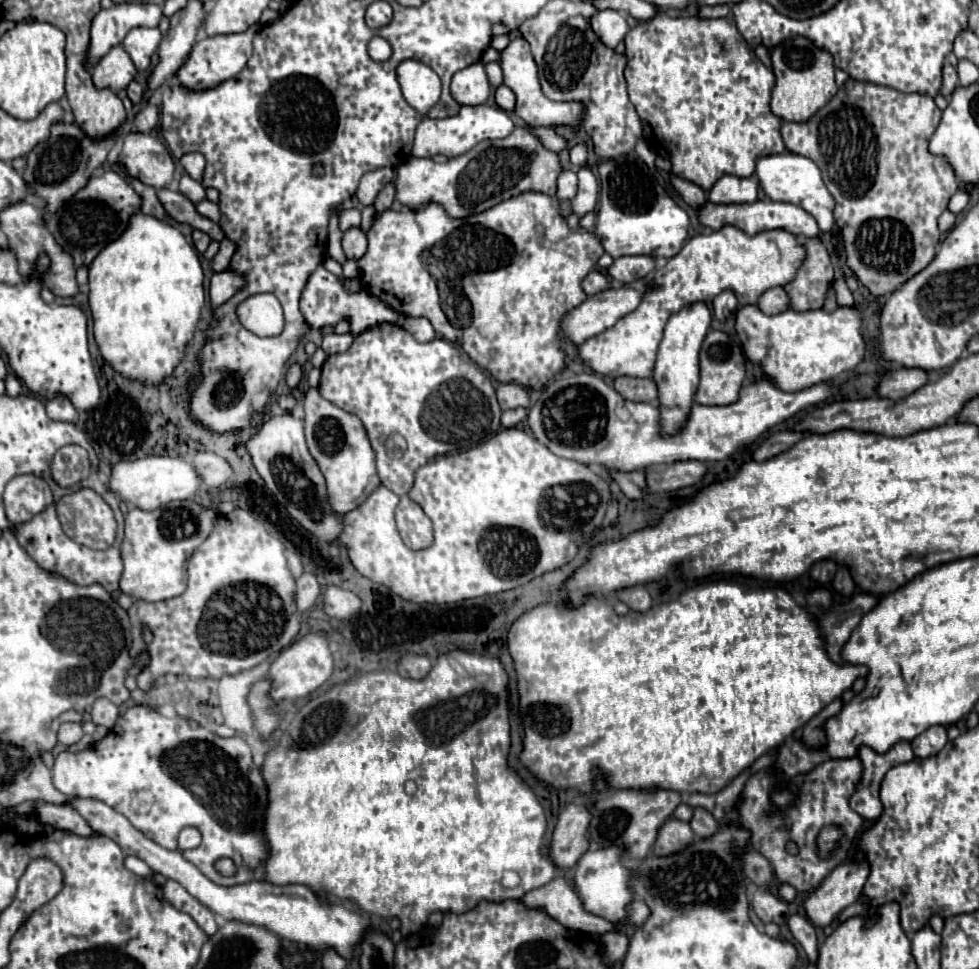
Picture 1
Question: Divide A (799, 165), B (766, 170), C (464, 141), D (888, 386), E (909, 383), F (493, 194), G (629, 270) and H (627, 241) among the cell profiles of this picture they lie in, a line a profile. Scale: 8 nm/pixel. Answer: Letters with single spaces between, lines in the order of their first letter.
A B
C
D E
F
G
H

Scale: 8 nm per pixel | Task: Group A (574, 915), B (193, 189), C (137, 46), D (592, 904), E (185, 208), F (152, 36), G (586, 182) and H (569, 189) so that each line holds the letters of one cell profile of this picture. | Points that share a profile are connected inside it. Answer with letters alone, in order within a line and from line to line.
A
B
C F
D
E
G
H

